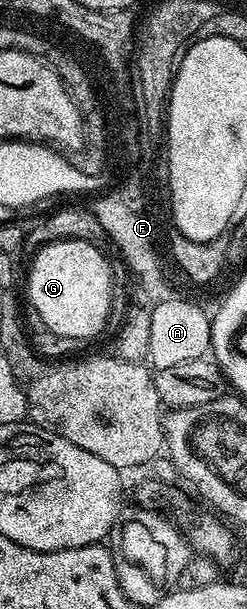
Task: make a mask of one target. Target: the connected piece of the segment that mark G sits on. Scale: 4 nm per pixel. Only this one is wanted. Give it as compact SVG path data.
M70 238L68 240L62 240L60 242L51 242L41 247L32 255L33 267L29 270L29 302L33 305L35 313L41 317L40 325L44 329L51 332L59 333L60 336L77 337L80 340L86 340L86 338L93 338L101 329L106 329L109 321L109 305L111 304L111 296L113 295L113 277L109 271L111 265L110 259L105 259L106 255L102 251L95 249L91 244L82 242L79 238Z

